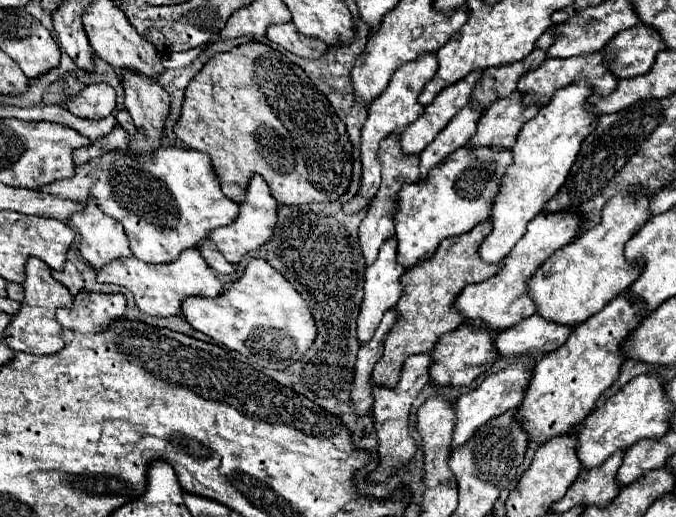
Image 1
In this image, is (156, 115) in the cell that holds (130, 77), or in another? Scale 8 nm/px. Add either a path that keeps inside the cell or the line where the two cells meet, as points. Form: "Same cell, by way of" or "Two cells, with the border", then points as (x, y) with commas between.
Same cell, by way of (155, 110)

